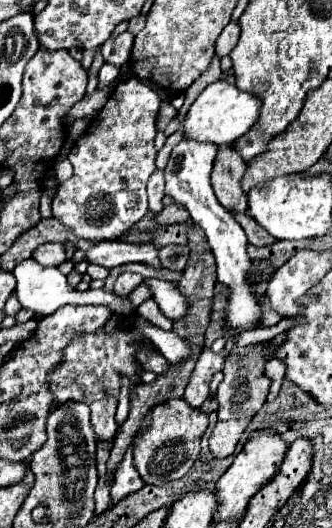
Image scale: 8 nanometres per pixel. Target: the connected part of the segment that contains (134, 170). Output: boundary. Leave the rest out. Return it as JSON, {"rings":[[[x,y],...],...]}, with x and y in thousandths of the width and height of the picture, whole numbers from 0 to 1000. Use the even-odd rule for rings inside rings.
{"rings":[[[367,150],[301,214],[271,229],[259,252],[235,259],[205,301],[223,331],[181,347],[157,381],[157,407],[229,449],[265,456],[355,453],[446,400],[440,343],[470,320],[470,218],[488,188],[428,150]]]}

